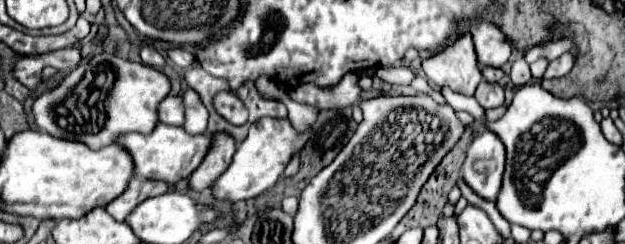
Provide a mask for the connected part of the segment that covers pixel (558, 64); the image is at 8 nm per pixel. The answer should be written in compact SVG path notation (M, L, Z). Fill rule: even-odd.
M568 51L568 53L560 55L558 59L550 61L550 65L548 65L546 73L544 73L544 79L554 79L554 77L568 75L572 71L574 63L576 63L576 51Z

